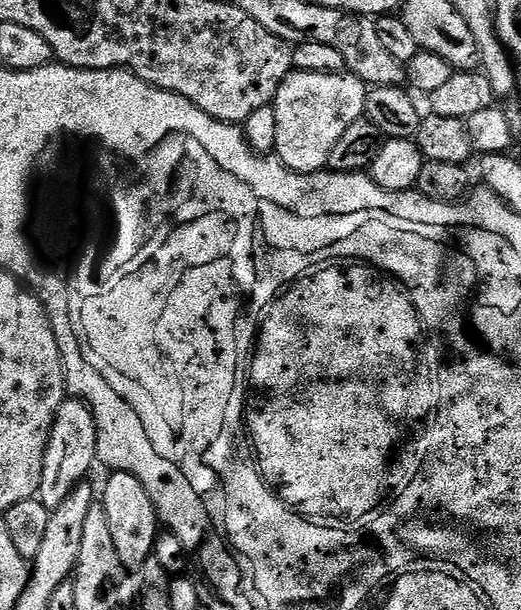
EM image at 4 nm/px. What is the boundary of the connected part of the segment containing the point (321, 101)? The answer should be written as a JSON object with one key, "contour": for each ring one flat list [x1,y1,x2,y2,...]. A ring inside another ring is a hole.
{"contour":[[292,71,278,87,272,102,276,115,276,143,273,152,278,153,281,164,293,173,317,173,328,166,328,155,340,140,340,135,352,127,352,123,363,120,366,112,367,86,361,77,349,71,340,73,300,73]]}

